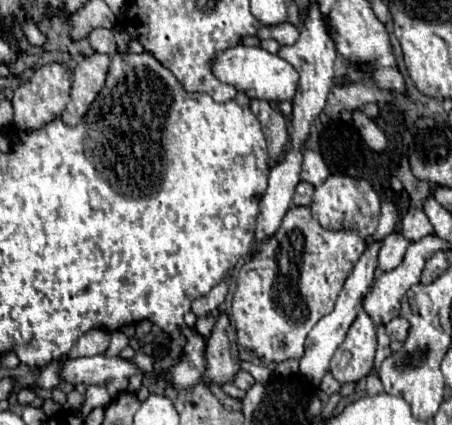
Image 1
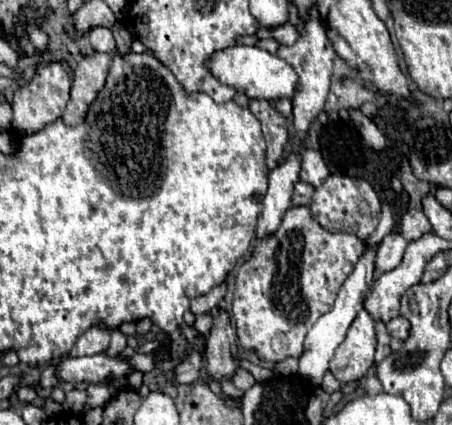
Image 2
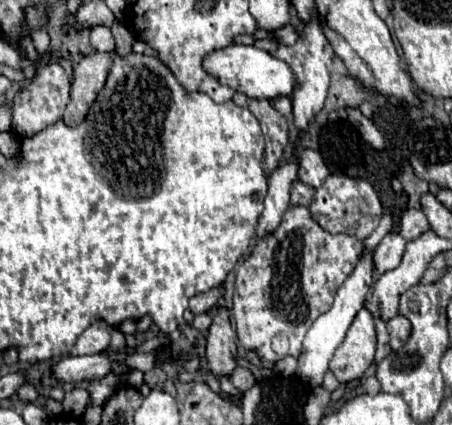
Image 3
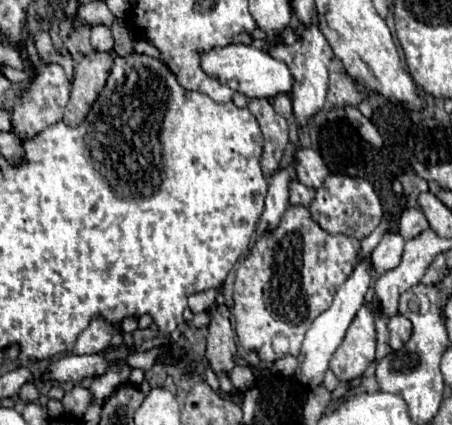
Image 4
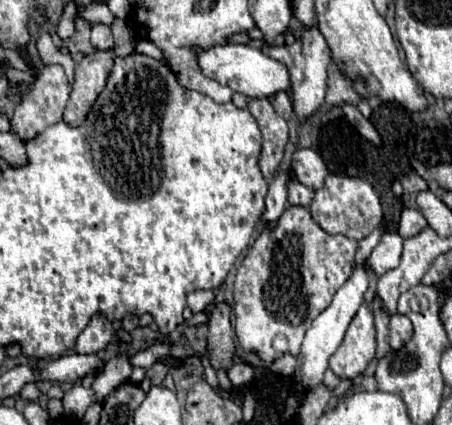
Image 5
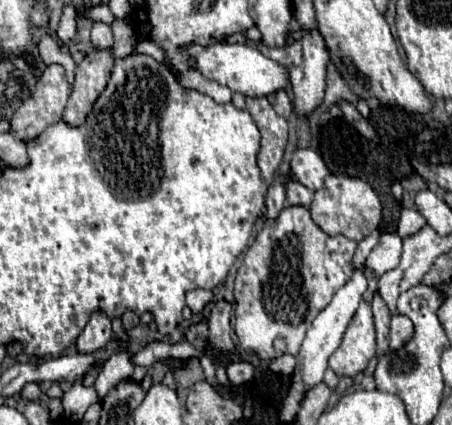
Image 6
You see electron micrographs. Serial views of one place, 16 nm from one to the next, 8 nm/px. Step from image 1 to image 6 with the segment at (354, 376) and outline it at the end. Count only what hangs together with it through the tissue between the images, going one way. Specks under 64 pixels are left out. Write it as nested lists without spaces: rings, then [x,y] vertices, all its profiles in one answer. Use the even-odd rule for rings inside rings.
[[[362,302],[350,326],[346,328],[342,344],[330,356],[330,368],[338,376],[354,378],[356,374],[366,370],[374,354],[376,354],[376,332],[374,332],[372,308],[368,302]]]

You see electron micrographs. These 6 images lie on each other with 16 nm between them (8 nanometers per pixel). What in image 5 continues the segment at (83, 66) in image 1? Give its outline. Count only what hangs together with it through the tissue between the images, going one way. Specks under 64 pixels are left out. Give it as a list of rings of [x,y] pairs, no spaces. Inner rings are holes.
[[[92,52],[82,58],[74,72],[74,84],[68,106],[64,110],[64,122],[68,126],[80,126],[86,120],[94,100],[104,90],[108,74],[112,70],[112,52]]]

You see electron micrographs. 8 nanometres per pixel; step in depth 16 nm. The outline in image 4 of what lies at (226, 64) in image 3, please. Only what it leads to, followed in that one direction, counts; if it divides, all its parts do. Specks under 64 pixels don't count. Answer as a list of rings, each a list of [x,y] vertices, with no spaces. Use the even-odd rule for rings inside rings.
[[[230,44],[224,48],[214,48],[202,56],[202,68],[208,76],[216,78],[220,84],[230,86],[236,92],[246,94],[248,98],[276,98],[278,94],[292,92],[292,72],[282,62],[272,58],[268,52],[254,46]]]

